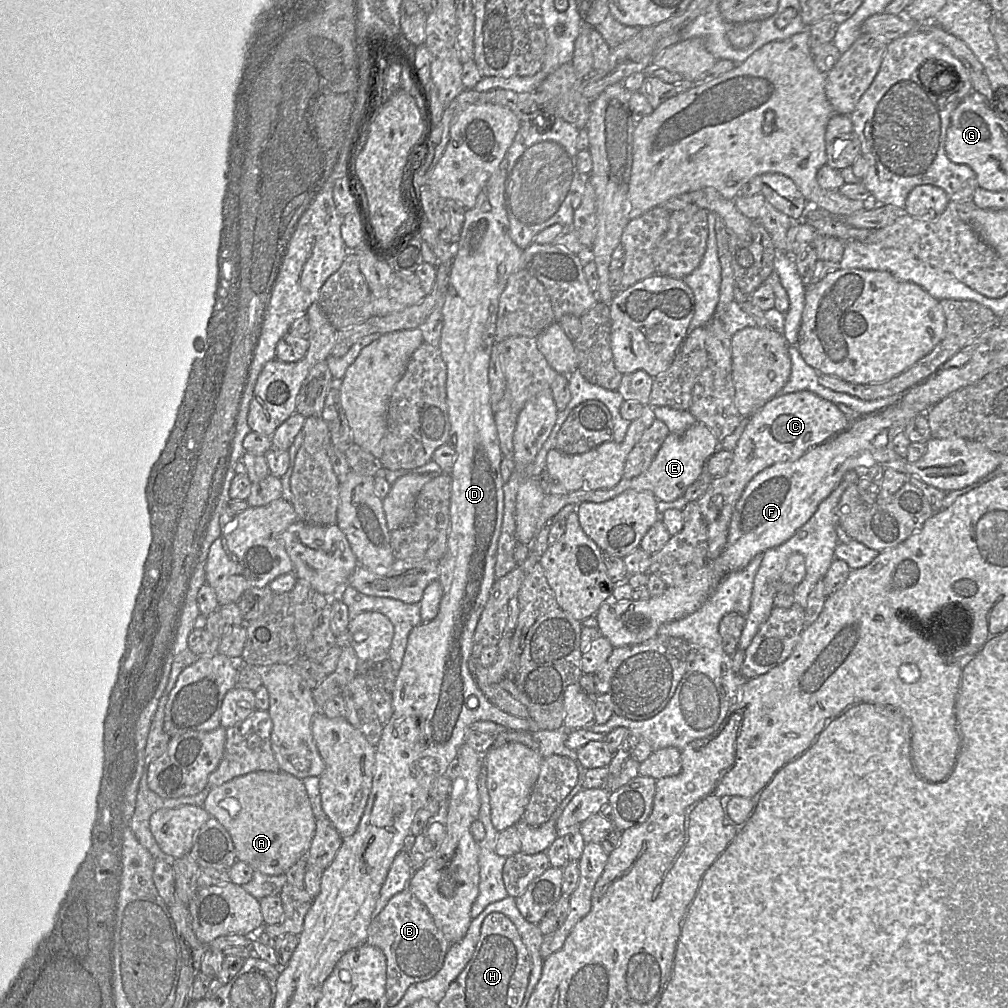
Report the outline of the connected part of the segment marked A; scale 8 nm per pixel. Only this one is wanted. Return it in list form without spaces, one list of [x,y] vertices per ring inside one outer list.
[[[283,771],[250,772],[213,787],[204,801],[203,808],[229,833],[237,861],[242,861],[254,871],[269,876],[286,874],[299,859],[305,858],[316,829],[317,820],[302,780]]]

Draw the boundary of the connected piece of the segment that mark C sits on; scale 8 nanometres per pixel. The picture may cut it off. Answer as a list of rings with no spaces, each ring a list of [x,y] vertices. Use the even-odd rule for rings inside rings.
[[[746,327],[731,337],[731,344],[732,377],[735,386],[736,406],[743,418],[751,418],[733,450],[733,461],[728,472],[722,477],[714,478],[705,494],[696,501],[707,525],[708,561],[716,560],[724,551],[735,505],[747,484],[756,474],[776,463],[797,460],[810,449],[845,431],[851,424],[851,421],[839,410],[836,404],[810,391],[778,395],[791,374],[790,345],[783,333],[772,328]]]

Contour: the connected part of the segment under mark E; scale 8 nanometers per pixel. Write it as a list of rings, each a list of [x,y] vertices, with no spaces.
[[[696,422],[683,434],[669,433],[650,467],[637,477],[631,479],[623,478],[611,489],[576,490],[563,495],[546,494],[542,502],[540,518],[537,522],[537,533],[568,504],[578,505],[583,502],[604,502],[629,489],[649,491],[658,500],[672,502],[683,496],[686,489],[698,478],[704,468],[706,468],[707,460],[718,449],[718,439],[707,426],[700,422]]]

